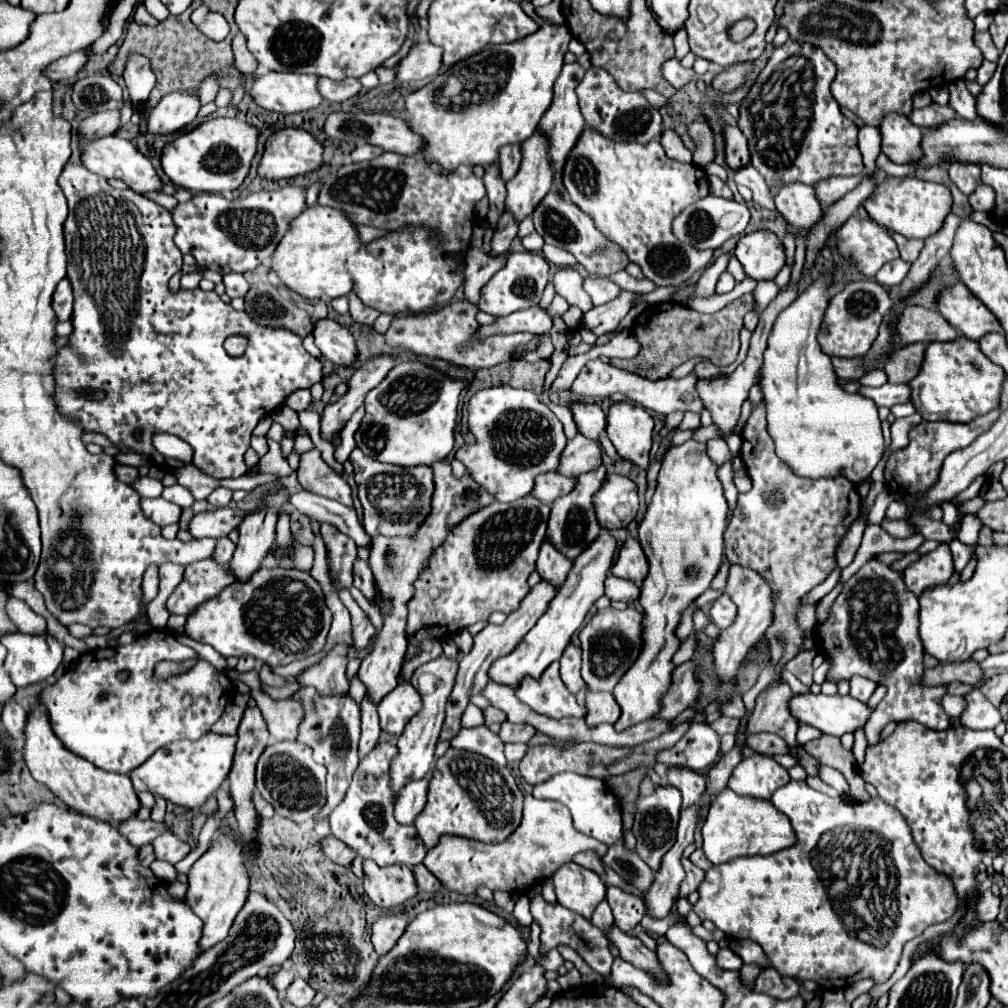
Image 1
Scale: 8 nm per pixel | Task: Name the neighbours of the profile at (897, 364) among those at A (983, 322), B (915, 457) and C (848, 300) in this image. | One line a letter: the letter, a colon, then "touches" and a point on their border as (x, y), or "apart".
A: apart
B: apart
C: apart

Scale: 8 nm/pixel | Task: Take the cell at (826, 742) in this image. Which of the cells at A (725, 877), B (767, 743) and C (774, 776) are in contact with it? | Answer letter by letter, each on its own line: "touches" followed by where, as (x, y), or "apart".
A: touches (863, 801)
B: apart
C: apart

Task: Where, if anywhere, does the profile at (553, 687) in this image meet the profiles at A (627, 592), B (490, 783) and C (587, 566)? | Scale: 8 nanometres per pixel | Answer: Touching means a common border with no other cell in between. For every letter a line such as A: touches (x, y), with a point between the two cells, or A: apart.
A: apart
B: apart
C: touches (539, 676)

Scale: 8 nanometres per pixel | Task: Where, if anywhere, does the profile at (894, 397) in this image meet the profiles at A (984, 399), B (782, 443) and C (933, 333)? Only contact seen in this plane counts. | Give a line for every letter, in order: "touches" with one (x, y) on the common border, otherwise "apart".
A: touches (910, 392)
B: touches (870, 398)
C: apart

